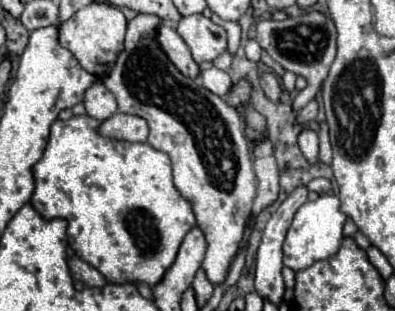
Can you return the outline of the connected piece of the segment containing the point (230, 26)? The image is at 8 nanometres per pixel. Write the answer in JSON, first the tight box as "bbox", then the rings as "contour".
{"bbox":[222,21,240,53],"contour":[[[222,21],[226,33],[228,33],[228,51],[234,53],[238,49],[238,39],[240,39],[240,25],[236,21]]]}

